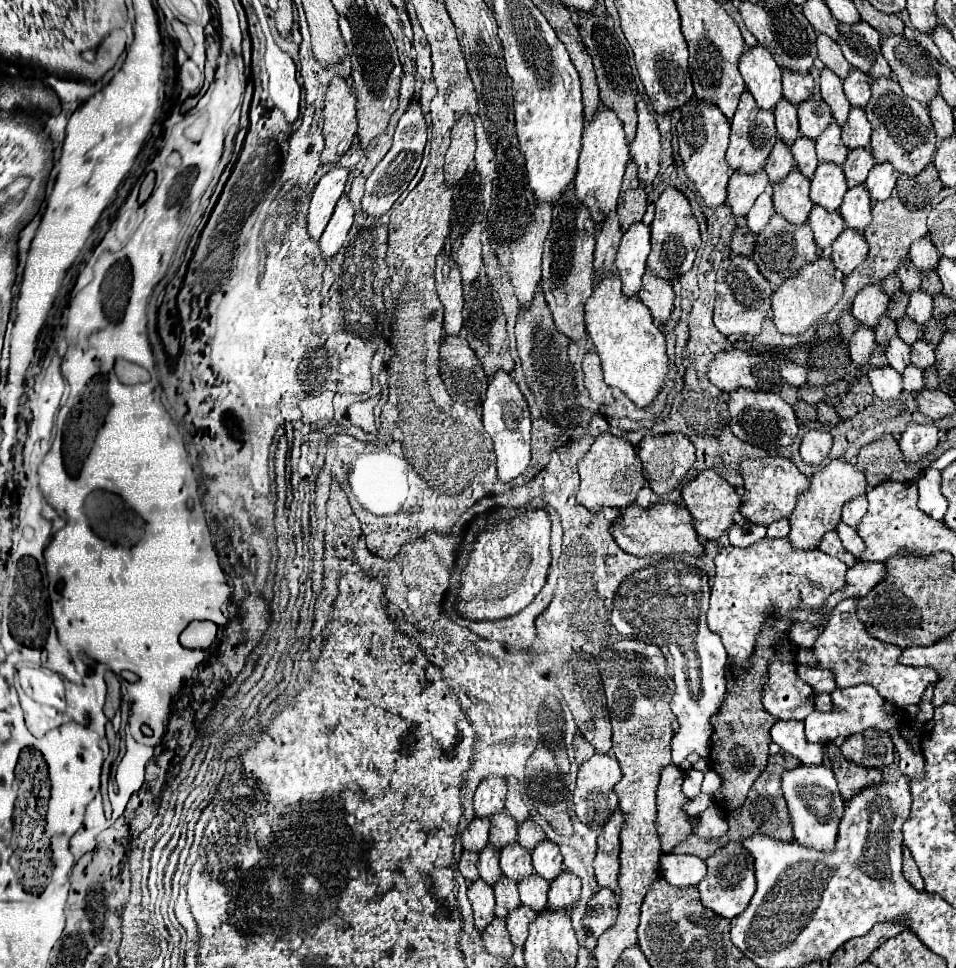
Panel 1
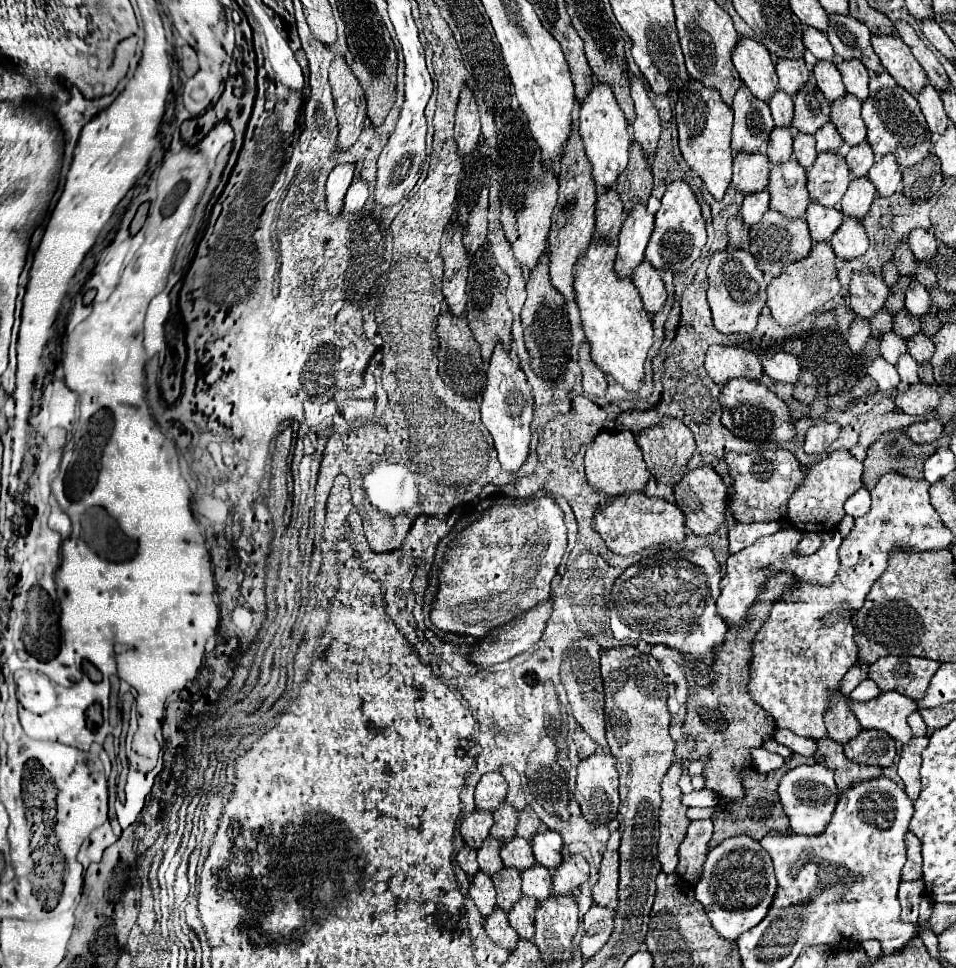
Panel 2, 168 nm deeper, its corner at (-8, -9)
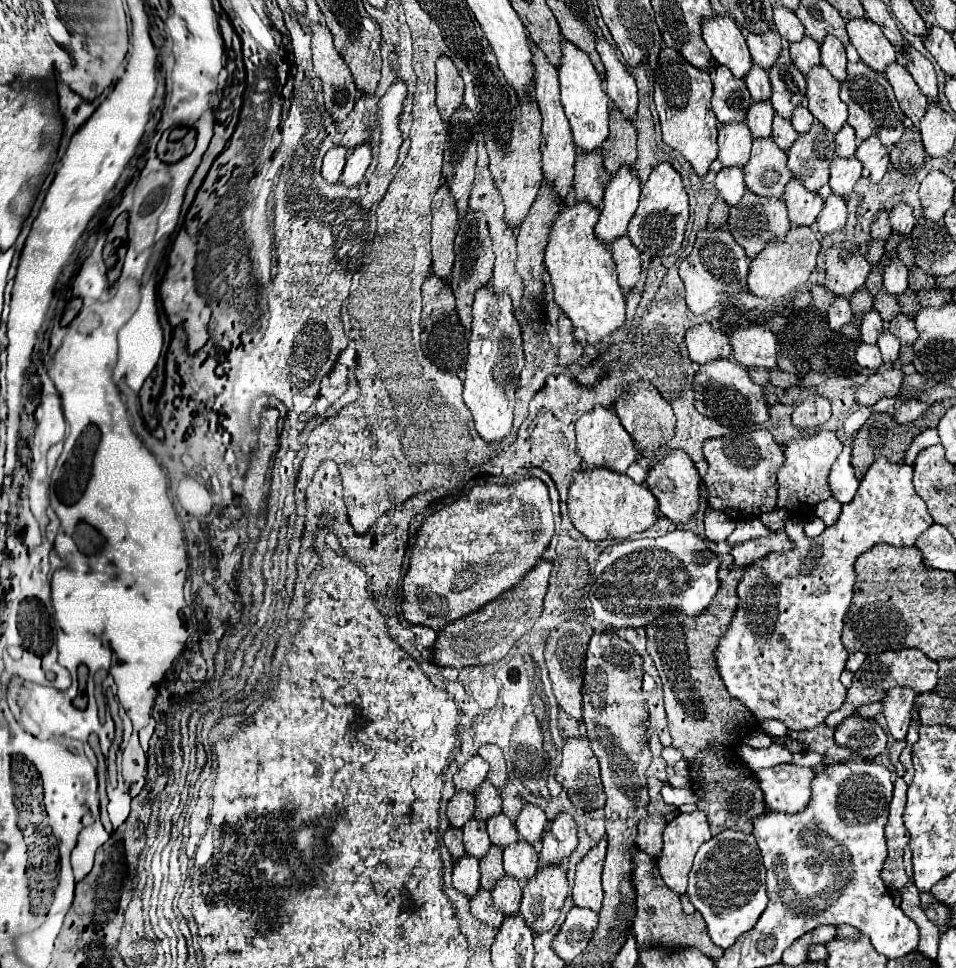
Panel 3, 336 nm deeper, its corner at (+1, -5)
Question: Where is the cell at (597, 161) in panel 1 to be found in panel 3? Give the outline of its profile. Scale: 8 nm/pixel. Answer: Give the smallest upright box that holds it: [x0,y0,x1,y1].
[558,41,610,153]

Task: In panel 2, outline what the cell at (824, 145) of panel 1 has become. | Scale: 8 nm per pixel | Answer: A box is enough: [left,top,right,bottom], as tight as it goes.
[815,121,843,151]

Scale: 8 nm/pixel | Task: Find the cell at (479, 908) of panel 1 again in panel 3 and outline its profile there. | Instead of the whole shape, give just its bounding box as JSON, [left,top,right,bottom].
[452,855,480,899]

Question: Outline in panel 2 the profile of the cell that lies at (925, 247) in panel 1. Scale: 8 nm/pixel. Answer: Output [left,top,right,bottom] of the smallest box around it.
[909,229,935,261]

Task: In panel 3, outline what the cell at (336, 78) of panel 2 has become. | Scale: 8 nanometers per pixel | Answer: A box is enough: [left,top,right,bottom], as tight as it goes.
[312,25,356,123]

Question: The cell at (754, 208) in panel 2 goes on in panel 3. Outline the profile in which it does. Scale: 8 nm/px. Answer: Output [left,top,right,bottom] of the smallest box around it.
[716,169,746,207]

